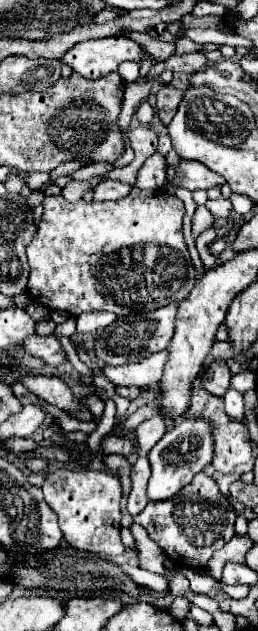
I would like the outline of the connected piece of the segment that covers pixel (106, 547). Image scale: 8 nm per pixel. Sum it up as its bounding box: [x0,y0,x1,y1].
[41,469,125,557]

